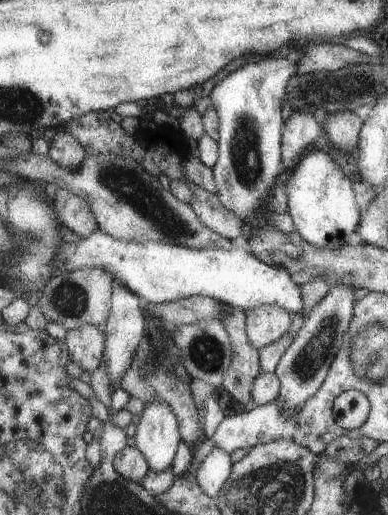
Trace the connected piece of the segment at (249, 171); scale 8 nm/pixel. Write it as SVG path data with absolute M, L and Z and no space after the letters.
M266 57L227 73L210 94L216 102L214 108L220 122L218 159L212 168L217 194L224 206L240 218L243 226L247 226L246 231L251 210L259 212L269 186L281 172L281 162L284 162L281 160L281 106L285 100L285 88L288 88L297 67L287 58Z

